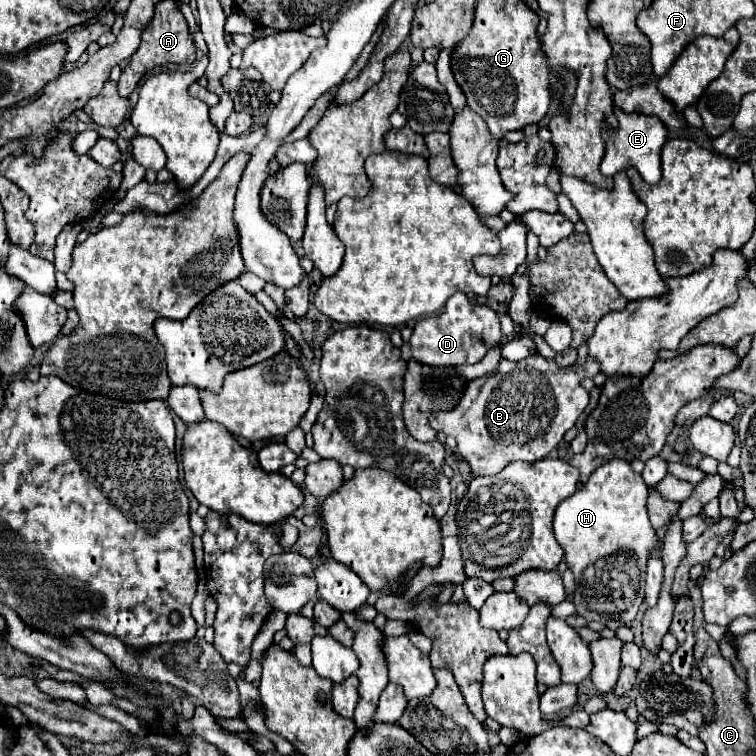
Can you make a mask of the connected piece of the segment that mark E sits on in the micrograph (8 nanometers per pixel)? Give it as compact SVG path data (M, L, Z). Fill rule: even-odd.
M614 109L614 117L618 119L618 127L604 125L604 129L602 129L602 139L604 139L604 147L606 147L606 153L600 161L602 175L612 177L614 173L628 169L632 165L638 169L638 173L642 175L642 179L646 183L650 183L650 185L658 183L662 177L660 151L668 139L666 125L662 125L662 121L658 117L644 115L644 113L624 113L622 109Z

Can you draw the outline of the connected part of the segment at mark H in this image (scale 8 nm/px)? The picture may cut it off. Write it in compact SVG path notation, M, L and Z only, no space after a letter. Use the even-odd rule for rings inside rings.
M614 459L598 467L582 489L578 489L556 507L554 533L564 549L564 559L576 577L576 591L572 595L576 613L582 615L586 621L632 623L644 601L646 565L650 555L658 547L658 535L652 529L646 511L648 493L648 485L644 483L642 475L632 471L630 461Z

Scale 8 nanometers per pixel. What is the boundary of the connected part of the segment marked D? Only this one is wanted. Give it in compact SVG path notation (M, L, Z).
M456 293L446 303L446 311L436 317L420 319L410 337L412 359L430 365L430 367L448 367L448 365L464 365L478 363L486 351L500 341L500 319L494 309L488 305L472 305L464 293Z

